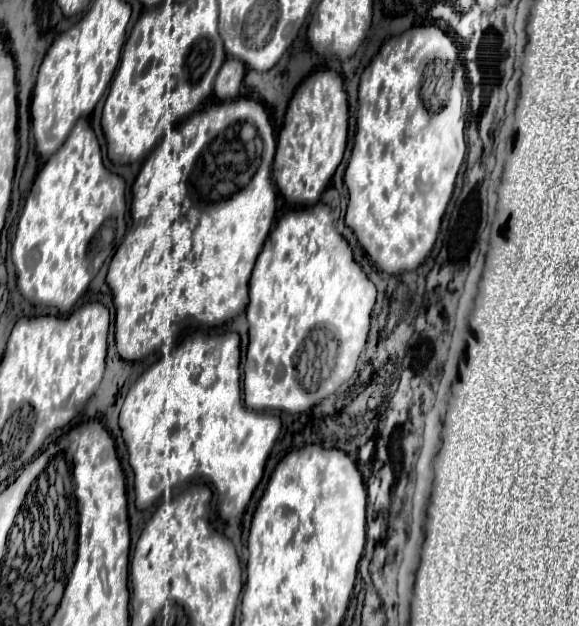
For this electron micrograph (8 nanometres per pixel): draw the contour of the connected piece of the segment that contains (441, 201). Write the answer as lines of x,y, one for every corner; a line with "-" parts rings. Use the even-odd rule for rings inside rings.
416,25
410,27
408,31
404,31
396,41
392,43
384,43
380,47
380,51
376,53
376,57
370,61
370,65
364,69
362,77
360,77
360,103
358,103
358,123
356,123
356,139
354,139
354,149
344,173
344,183
348,187
348,211
346,211
346,225
356,233
360,245
364,247
364,251
368,253
368,257
378,265
378,269
386,271
386,273
402,273
402,271
412,271
414,267
418,267
430,253
438,229
440,229
440,221
442,215
446,211
446,205
452,197
454,191
454,181
456,175
460,171
460,165
464,163
464,155
466,155
466,141
464,141
464,127
466,127
466,111
468,111
468,85
466,85
466,77
464,77
464,69
462,69
462,61
458,57
456,47
452,45
452,41
446,37
446,33
442,29
438,29
436,25
-
420,93
448,93
448,105
444,105
444,109
430,113
424,103
420,101

